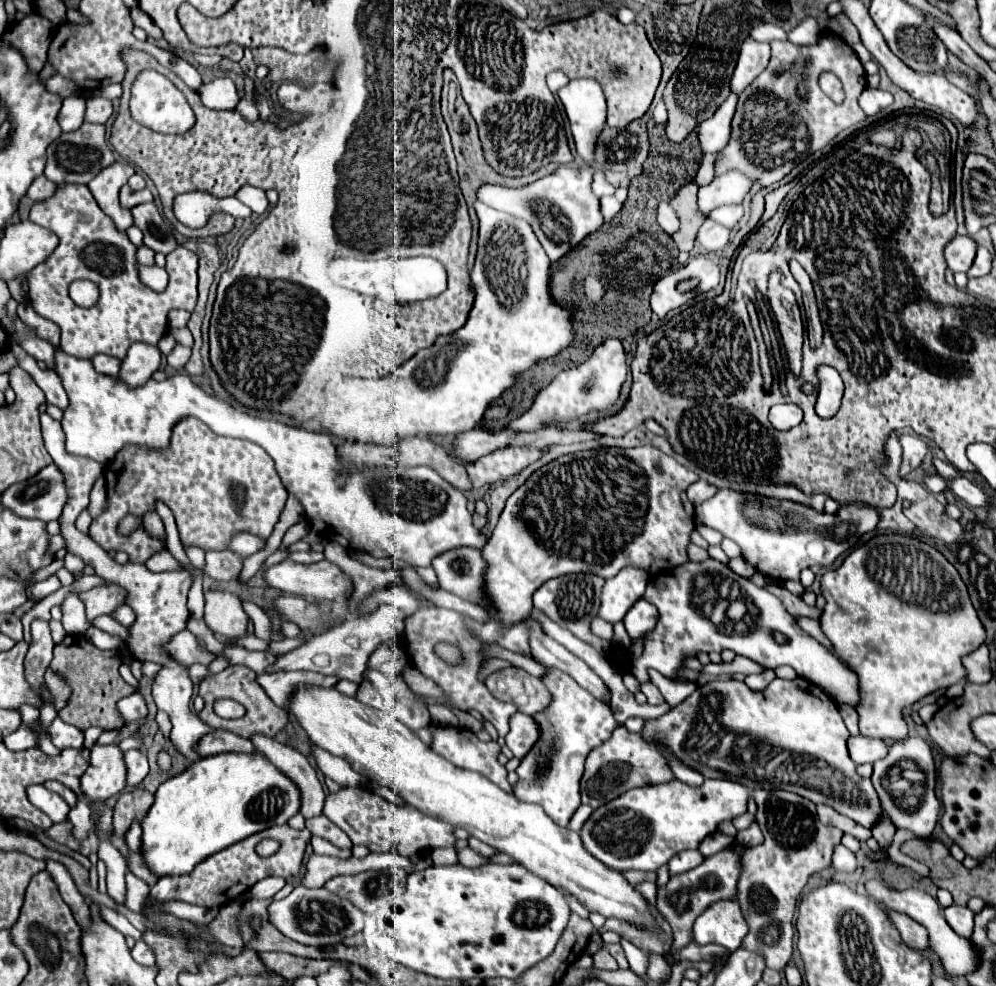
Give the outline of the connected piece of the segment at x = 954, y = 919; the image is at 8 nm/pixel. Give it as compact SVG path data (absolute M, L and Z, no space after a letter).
M949 906L943 910L945 920L949 922L949 926L963 938L969 938L973 934L973 912L967 906Z

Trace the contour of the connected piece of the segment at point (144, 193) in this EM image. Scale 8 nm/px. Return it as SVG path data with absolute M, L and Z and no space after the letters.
M125 186L121 190L121 204L125 204L125 208L133 208L133 206L145 204L145 202L153 202L153 194L151 194L149 188L145 188L141 192L135 192L129 186Z

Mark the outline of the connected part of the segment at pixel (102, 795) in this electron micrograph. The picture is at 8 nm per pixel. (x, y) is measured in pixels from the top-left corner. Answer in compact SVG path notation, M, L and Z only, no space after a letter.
M95 746L91 760L81 776L81 790L91 800L107 800L125 788L123 752L117 746Z

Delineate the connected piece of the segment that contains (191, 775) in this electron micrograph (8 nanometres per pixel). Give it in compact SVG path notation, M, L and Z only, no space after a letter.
M217 754L201 758L191 764L183 774L163 782L155 792L155 802L141 822L141 858L145 866L161 876L189 874L207 856L275 824L285 824L299 812L299 790L283 776L263 754Z

